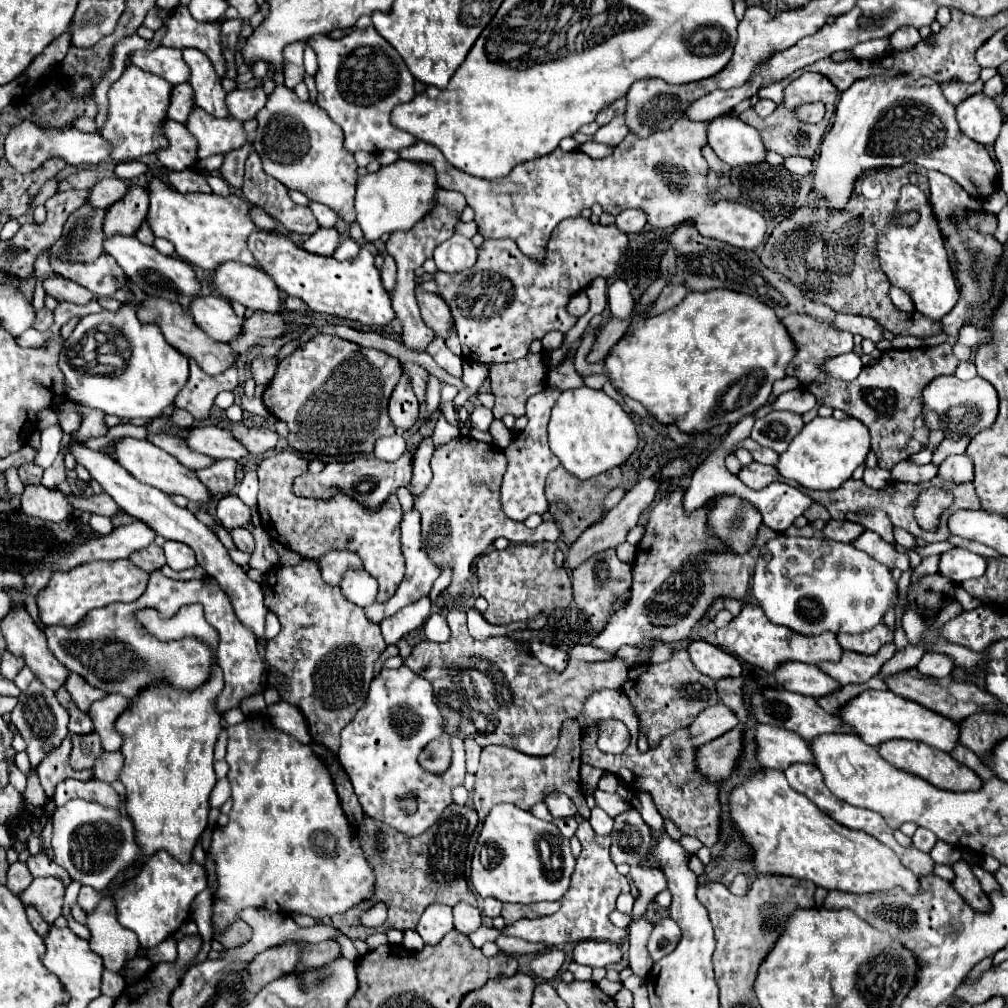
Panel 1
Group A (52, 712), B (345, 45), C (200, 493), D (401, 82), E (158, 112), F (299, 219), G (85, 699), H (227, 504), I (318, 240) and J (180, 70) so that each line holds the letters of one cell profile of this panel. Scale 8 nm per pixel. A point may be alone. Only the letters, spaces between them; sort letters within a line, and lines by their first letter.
A
B D
C
E
F
G
H
I
J

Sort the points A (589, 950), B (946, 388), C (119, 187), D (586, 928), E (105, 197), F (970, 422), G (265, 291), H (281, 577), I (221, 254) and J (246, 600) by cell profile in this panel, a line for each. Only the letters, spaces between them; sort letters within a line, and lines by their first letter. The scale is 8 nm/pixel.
A
B F
C E
D
G
H
I
J

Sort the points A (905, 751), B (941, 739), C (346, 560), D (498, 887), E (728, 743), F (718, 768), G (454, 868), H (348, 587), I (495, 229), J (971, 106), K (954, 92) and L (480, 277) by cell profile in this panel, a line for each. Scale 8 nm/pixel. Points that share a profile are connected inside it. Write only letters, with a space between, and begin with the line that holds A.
A
B
C
D
E F
G
H
I
J
K
L

